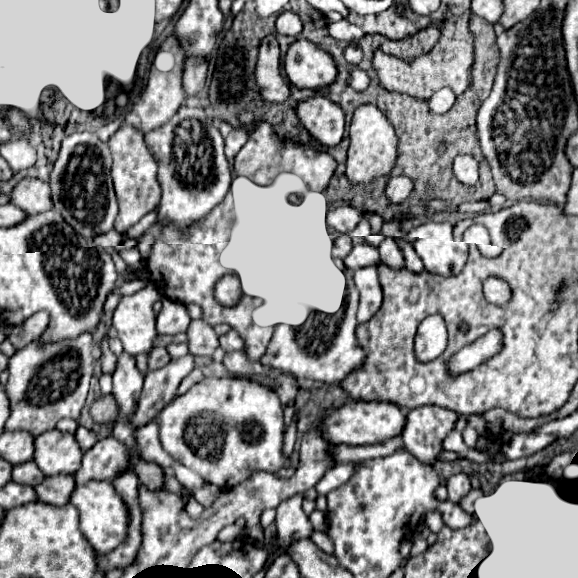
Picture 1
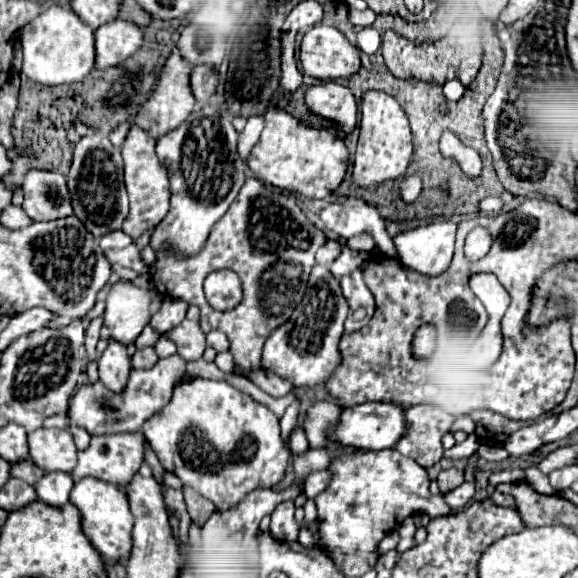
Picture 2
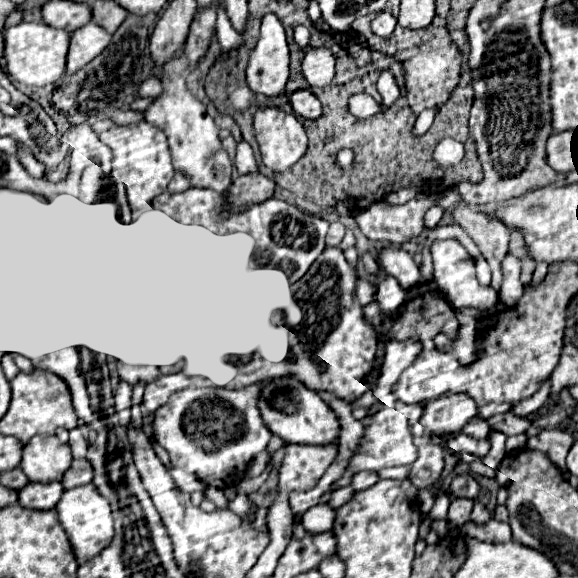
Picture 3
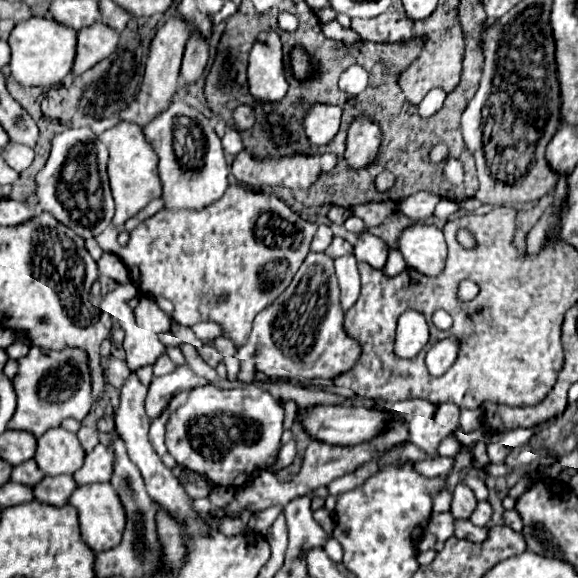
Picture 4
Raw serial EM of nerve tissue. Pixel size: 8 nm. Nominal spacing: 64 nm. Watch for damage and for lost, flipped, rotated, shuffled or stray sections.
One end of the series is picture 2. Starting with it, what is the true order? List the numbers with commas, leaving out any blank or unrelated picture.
2, 1, 4, 3

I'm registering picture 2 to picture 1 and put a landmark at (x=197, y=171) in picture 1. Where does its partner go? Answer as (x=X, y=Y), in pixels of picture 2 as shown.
(x=210, y=170)

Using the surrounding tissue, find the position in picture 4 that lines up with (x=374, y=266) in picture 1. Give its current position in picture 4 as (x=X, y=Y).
(x=352, y=259)

